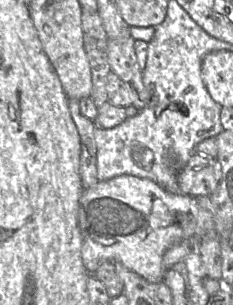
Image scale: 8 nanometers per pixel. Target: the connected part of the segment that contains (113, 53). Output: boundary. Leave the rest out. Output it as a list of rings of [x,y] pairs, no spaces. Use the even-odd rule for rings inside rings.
[[[132,37],[125,40],[109,39],[107,55],[113,73],[136,90],[145,106],[150,100],[150,94],[144,84],[143,70],[135,54],[135,41]]]

